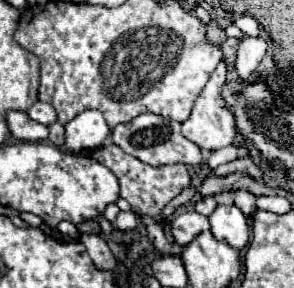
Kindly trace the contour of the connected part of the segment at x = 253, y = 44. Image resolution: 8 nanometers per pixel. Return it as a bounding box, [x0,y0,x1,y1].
[235,36,267,82]

